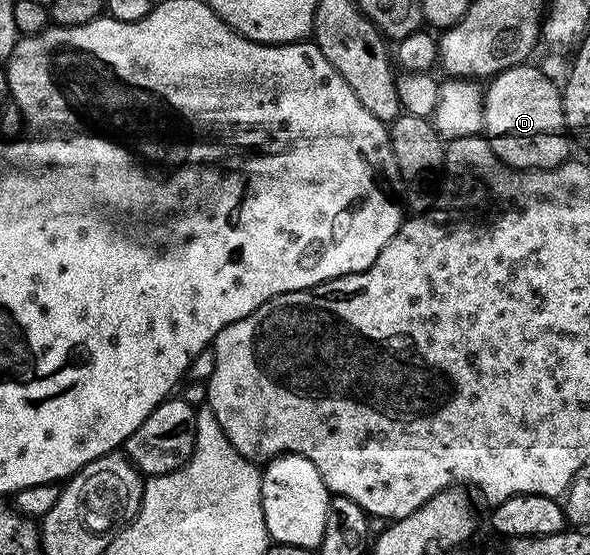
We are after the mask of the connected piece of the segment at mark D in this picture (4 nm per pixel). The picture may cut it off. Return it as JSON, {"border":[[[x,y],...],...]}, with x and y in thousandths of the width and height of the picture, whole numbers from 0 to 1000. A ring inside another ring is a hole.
{"border":[[[886,117],[864,121],[858,128],[836,137],[822,151],[817,175],[817,225],[820,247],[831,258],[831,267],[844,277],[844,285],[881,308],[934,308],[951,294],[968,285],[968,245],[959,234],[959,213],[953,195],[953,168],[947,151],[937,150],[912,121]]]}

